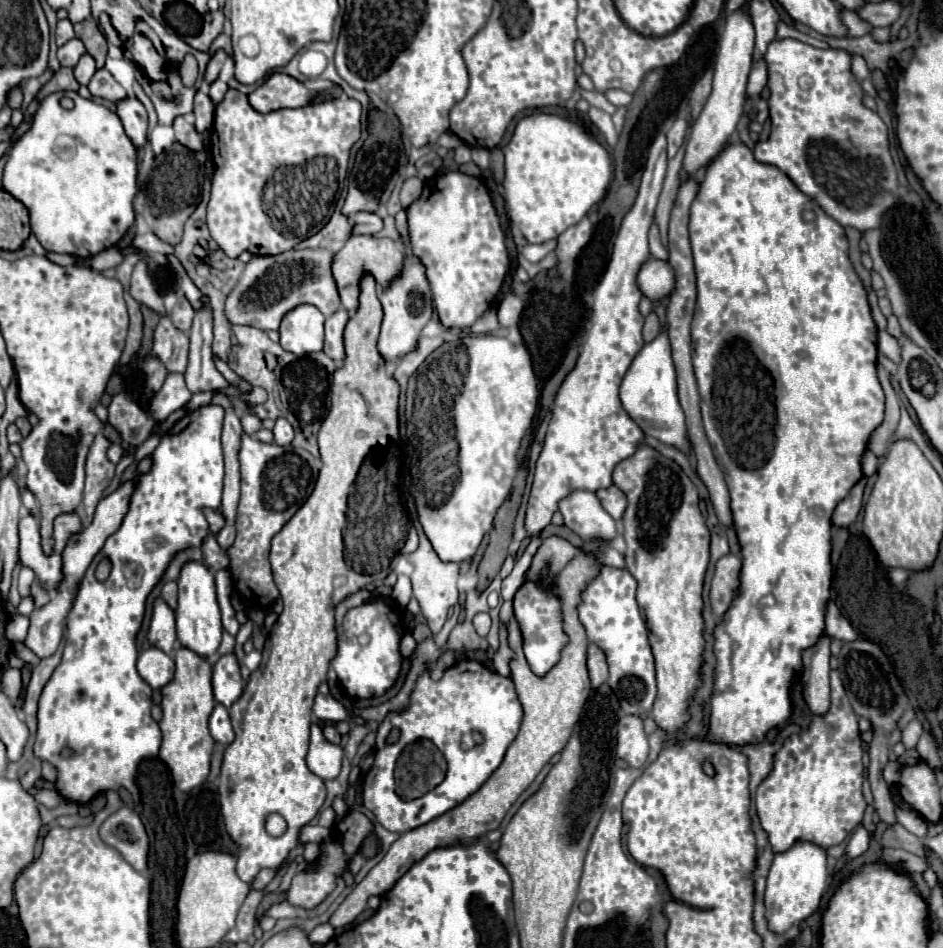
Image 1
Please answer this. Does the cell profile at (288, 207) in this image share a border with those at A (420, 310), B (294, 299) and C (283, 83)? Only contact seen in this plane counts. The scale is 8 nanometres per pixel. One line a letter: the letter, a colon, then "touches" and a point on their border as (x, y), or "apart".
A: apart
B: touches (273, 254)
C: touches (273, 110)

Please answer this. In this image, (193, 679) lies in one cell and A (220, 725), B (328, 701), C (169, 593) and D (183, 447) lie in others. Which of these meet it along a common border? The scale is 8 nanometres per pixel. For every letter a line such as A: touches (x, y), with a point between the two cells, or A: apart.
A: touches (208, 724)
B: apart
C: apart
D: touches (161, 738)

